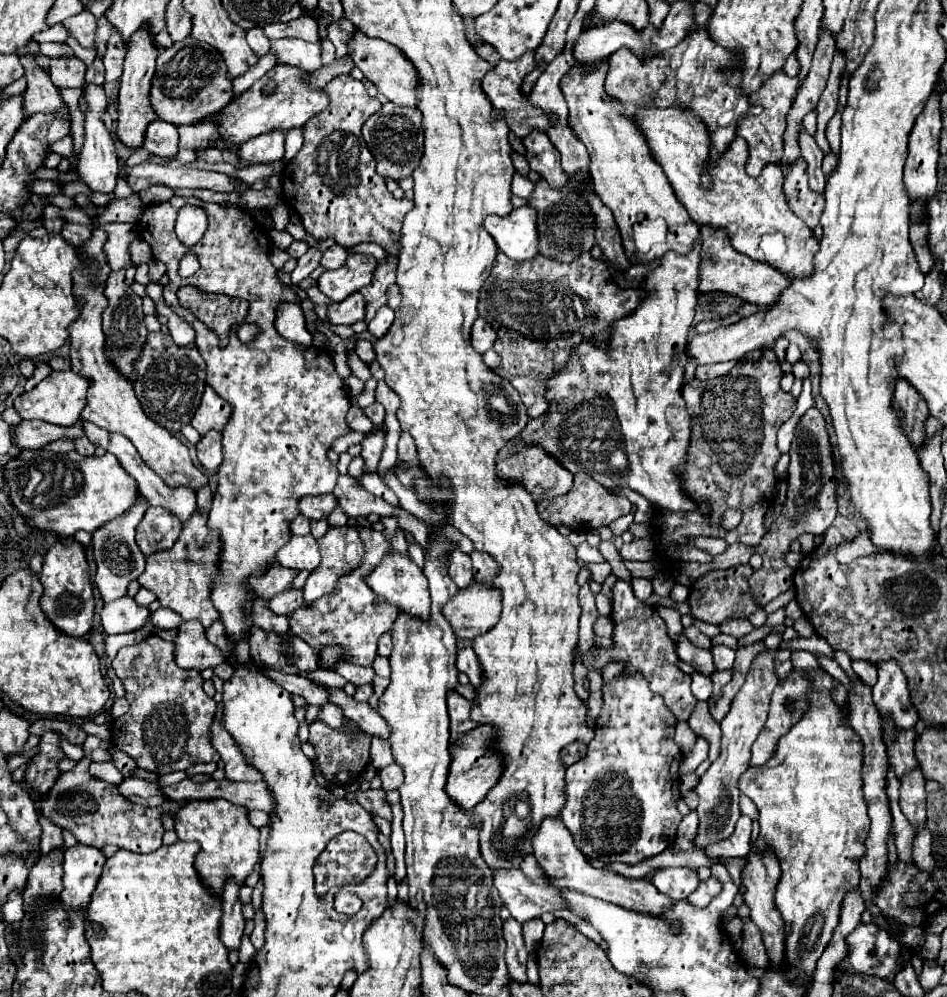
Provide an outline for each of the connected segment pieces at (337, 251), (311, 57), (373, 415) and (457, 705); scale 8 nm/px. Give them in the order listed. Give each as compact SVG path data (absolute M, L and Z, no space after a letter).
M331 245L331 247L323 253L323 257L321 257L321 265L323 265L325 269L339 269L339 267L347 261L347 257L349 257L349 253L347 253L345 247L341 247L341 245Z
M275 39L271 41L271 51L279 63L293 63L305 71L321 69L321 47L305 43L301 39Z
M373 403L373 405L365 407L365 415L373 421L373 425L381 425L385 419L385 409L381 403Z
M449 691L447 707L449 707L449 719L451 719L451 741L457 741L461 735L471 731L473 727L479 727L479 723L471 719L473 703L461 697L457 691Z

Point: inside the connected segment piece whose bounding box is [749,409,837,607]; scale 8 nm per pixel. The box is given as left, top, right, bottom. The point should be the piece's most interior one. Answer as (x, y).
(811, 506)

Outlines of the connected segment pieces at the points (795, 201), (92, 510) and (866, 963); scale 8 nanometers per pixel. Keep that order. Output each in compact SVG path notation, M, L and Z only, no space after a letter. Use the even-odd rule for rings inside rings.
M801 157L793 163L791 173L785 177L783 193L787 197L787 203L789 203L791 211L799 219L803 219L807 227L815 229L817 223L819 223L819 217L823 213L825 199L823 199L823 195L817 195L815 191L809 189L807 165L805 165L805 161Z
M37 449L37 451L21 451L21 455L17 455L15 459L11 459L5 467L5 479L9 485L9 497L11 503L17 507L17 511L21 515L31 517L31 525L37 529L45 529L45 531L53 531L61 537L73 537L79 529L83 531L97 531L97 527L109 523L109 519L115 519L117 515L123 515L125 511L129 511L129 507L133 507L133 503L137 503L137 481L117 463L115 455L105 453L103 457L83 457L79 453L69 453L69 455L57 455L53 451L47 449ZM67 469L71 469L71 479L65 479ZM27 473L41 473L39 483L31 485L27 479Z
M861 923L849 935L847 943L849 943L849 955L841 961L835 981L839 979L841 971L877 975L893 981L895 973L901 967L899 959L901 943L897 939L893 939L887 931L879 929L877 925Z

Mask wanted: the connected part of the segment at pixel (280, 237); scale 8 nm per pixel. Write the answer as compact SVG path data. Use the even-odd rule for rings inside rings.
M271 231L271 233L269 233L269 237L271 237L271 245L273 245L275 249L281 249L281 251L287 251L287 249L289 249L289 245L293 243L293 237L291 237L289 233Z

